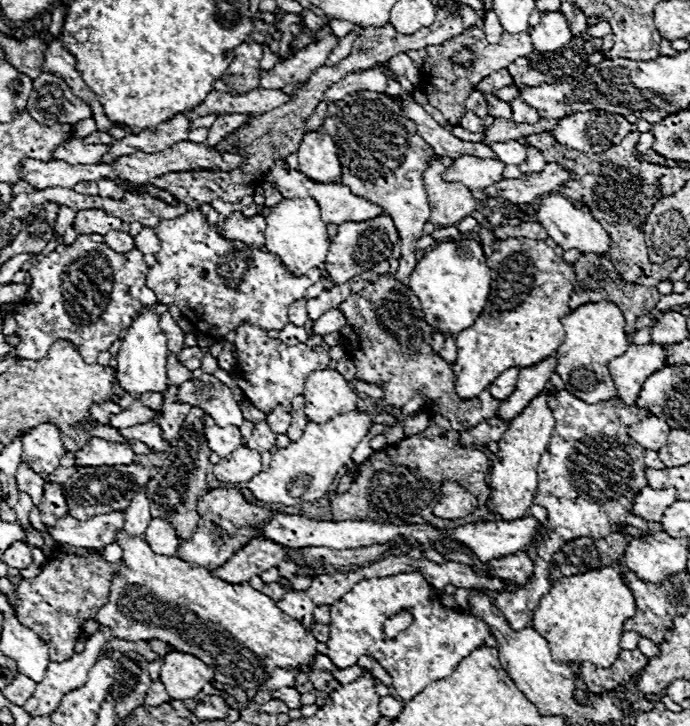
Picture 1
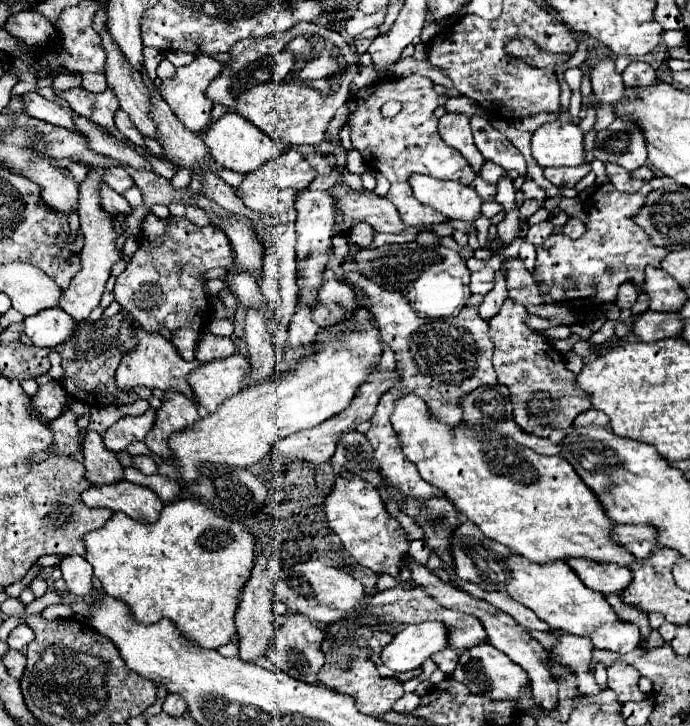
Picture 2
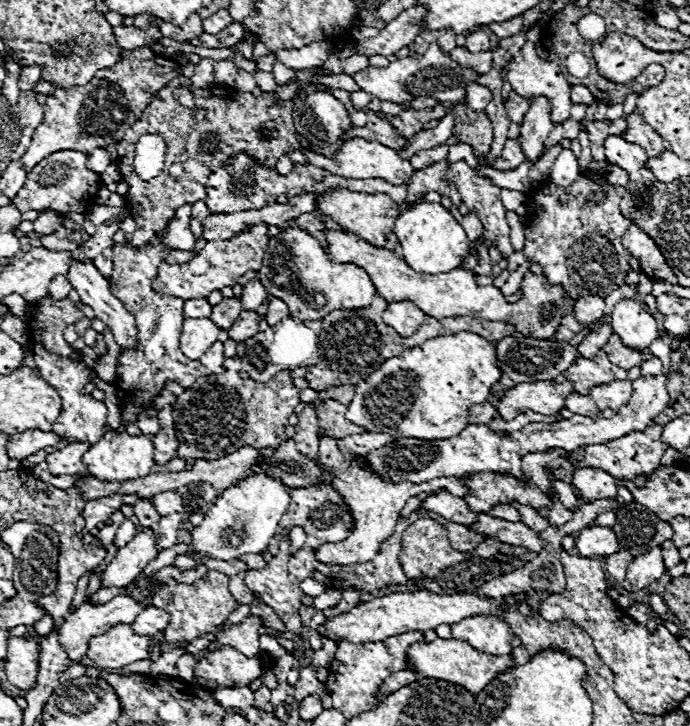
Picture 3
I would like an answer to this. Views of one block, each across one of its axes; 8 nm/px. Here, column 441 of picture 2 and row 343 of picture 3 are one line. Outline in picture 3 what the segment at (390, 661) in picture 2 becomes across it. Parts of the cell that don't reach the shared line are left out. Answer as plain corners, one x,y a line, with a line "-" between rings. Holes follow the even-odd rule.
620,300
614,306
610,314
610,326
614,334
620,336
624,346
640,352
648,352
650,344
658,338
656,320
634,300

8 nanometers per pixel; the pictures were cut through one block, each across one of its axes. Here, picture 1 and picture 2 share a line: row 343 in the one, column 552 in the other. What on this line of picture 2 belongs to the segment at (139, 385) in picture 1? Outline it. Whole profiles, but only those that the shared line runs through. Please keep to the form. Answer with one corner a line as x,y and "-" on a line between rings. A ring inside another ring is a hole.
550,122
534,130
532,156
546,166
582,166
586,152
582,146
584,132
574,122

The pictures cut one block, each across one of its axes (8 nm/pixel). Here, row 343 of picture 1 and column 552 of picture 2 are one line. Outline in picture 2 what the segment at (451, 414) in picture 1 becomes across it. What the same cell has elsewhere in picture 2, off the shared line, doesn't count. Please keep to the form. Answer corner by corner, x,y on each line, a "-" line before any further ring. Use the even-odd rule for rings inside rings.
506,300
502,310
488,320
490,336
494,342
494,368
498,374
498,382
510,388
512,404
514,404
514,420
524,432
536,436
550,436
552,430
570,428
574,418
592,408
592,400
588,400
586,392
580,392
576,384
576,376
566,368
566,356
556,352
552,342
532,330
524,318
528,310
524,306

